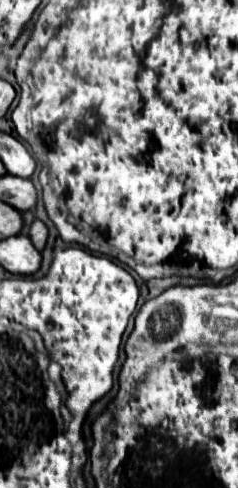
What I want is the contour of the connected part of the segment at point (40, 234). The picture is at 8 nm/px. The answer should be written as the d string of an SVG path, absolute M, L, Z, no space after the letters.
M35 219L35 221L31 223L31 227L29 227L29 239L31 239L31 243L35 245L37 251L41 251L41 249L45 247L45 241L47 241L47 227L45 227L39 219Z

